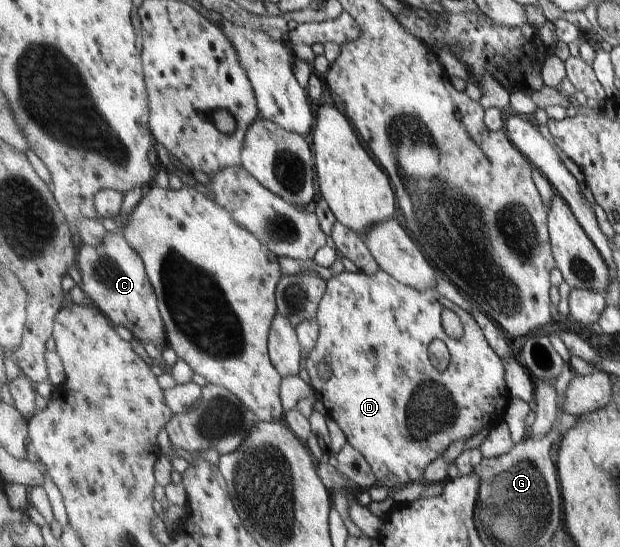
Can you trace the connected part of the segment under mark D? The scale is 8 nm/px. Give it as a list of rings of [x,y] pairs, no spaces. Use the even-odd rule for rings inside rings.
[[[378,269],[378,273],[372,275],[369,272],[357,271],[356,273],[342,273],[335,275],[327,281],[328,287],[326,294],[322,297],[321,307],[318,307],[317,321],[320,325],[320,338],[317,347],[312,351],[305,361],[305,371],[308,372],[308,379],[319,399],[328,409],[330,417],[334,419],[340,427],[347,442],[355,449],[358,449],[364,455],[370,467],[373,468],[374,474],[377,476],[379,485],[385,484],[388,479],[392,479],[396,483],[397,488],[404,487],[408,483],[418,483],[424,479],[426,467],[433,463],[442,453],[448,449],[448,445],[454,441],[469,439],[478,433],[482,433],[480,429],[484,427],[493,427],[496,423],[503,419],[504,411],[508,407],[510,395],[506,388],[505,365],[497,352],[489,345],[486,335],[482,332],[482,327],[478,321],[466,309],[462,309],[460,305],[452,302],[448,297],[437,293],[436,290],[420,291],[415,287],[410,287],[394,279],[390,273],[386,273],[384,269]],[[442,309],[452,309],[462,317],[462,323],[466,327],[466,333],[462,339],[452,339],[446,335],[444,327],[442,327]],[[434,339],[439,339],[446,345],[451,355],[449,366],[444,371],[438,371],[428,355],[428,347]],[[325,363],[329,366],[330,372],[327,379],[323,379],[318,372],[318,365]]]

